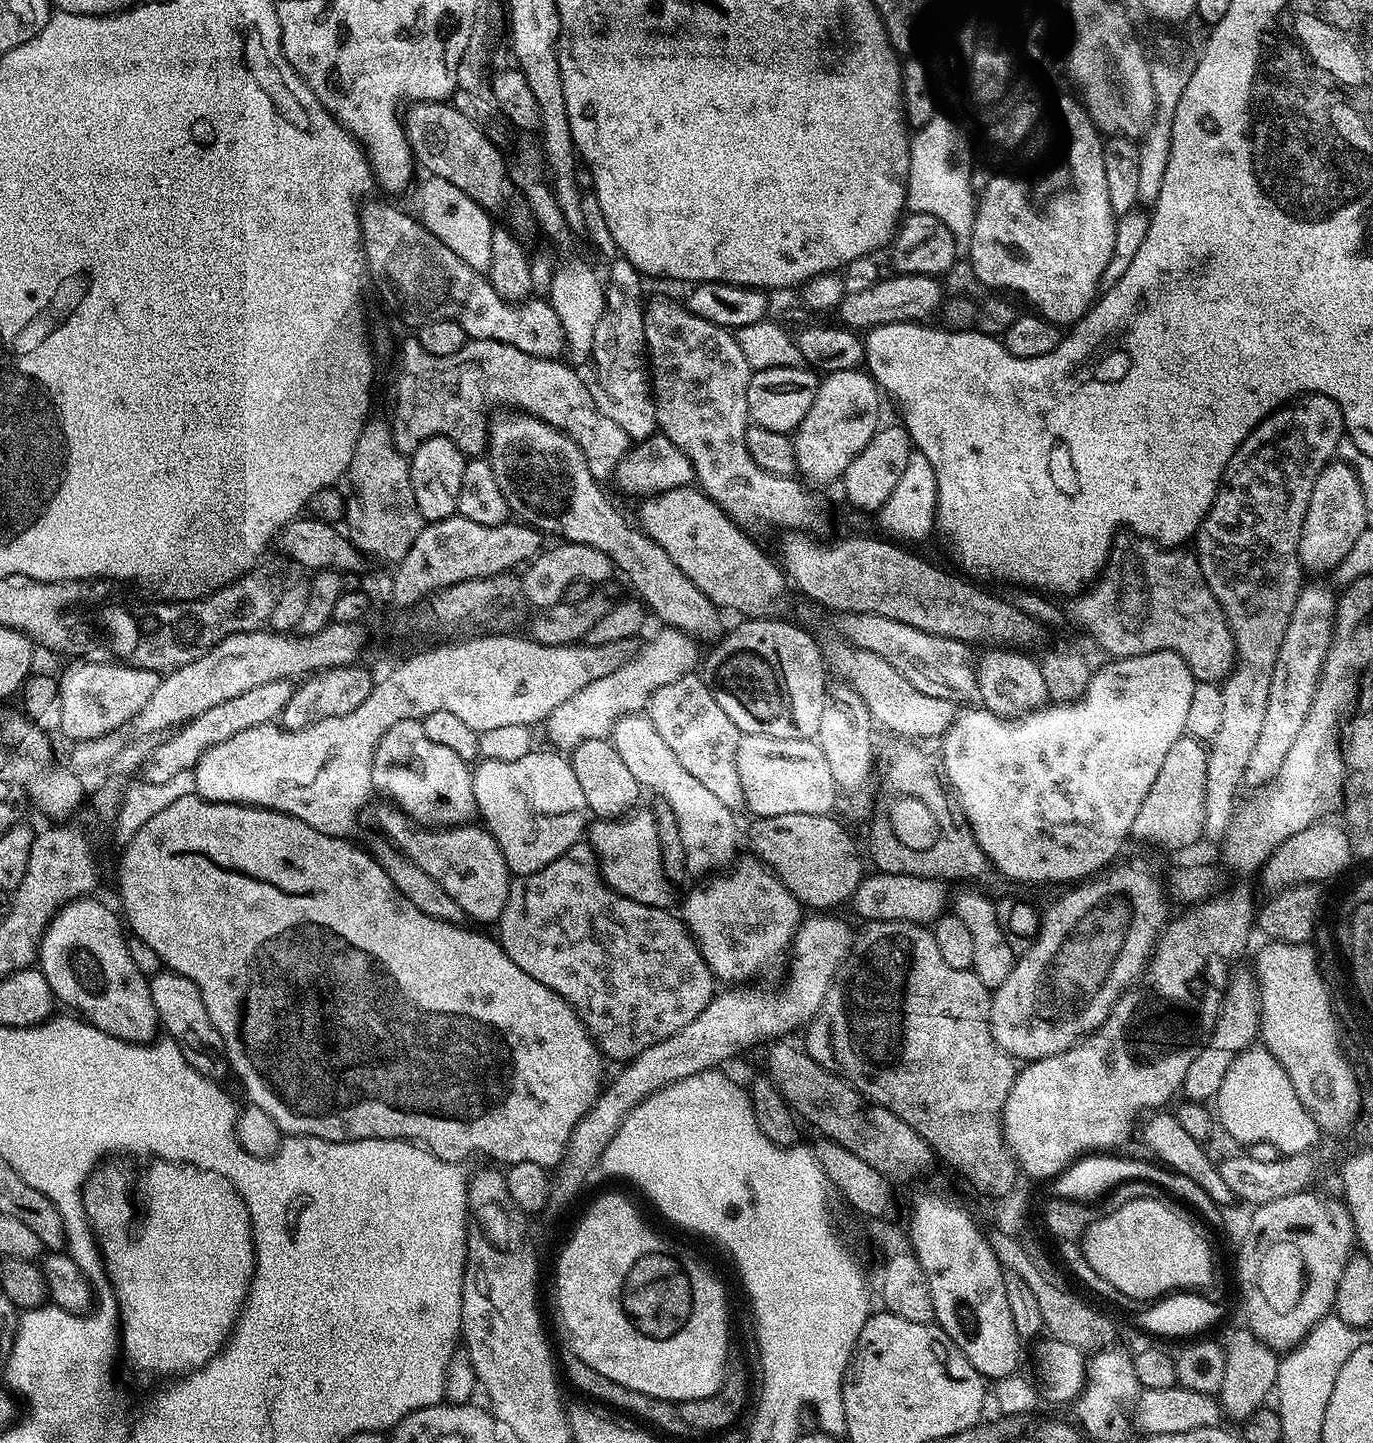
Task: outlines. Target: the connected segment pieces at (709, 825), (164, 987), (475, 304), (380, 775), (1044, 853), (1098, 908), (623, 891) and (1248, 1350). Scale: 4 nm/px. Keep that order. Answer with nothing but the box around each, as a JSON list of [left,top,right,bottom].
[[610,710,738,878],[148,970,230,1082],[360,199,566,358],[372,718,478,826],[939,652,1198,884],[992,861,1170,1061],[586,806,673,908],[1218,1326,1281,1422]]

